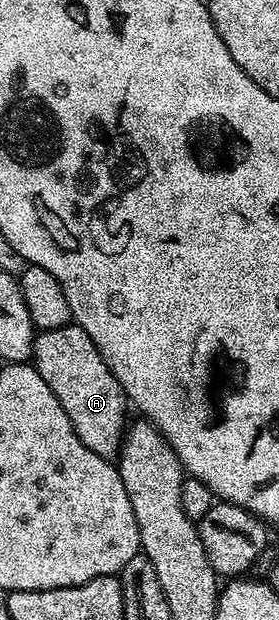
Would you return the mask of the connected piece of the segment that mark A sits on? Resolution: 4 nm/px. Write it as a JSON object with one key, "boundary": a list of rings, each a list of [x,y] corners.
{"boundary":[[[74,325],[39,331],[35,337],[33,365],[37,373],[41,373],[41,381],[45,381],[45,385],[53,389],[57,401],[61,401],[61,409],[65,409],[65,417],[69,417],[77,437],[81,437],[81,445],[93,449],[97,457],[114,460],[129,426],[129,404],[97,345],[89,341],[89,333]]]}

